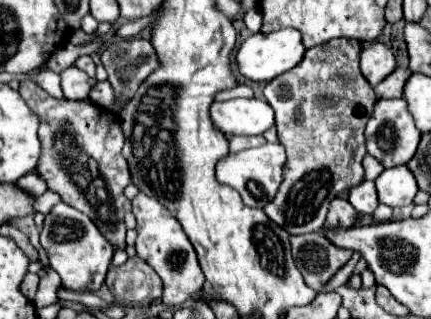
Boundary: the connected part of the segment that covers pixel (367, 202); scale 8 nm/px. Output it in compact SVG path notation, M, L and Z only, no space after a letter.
M363 181L359 187L349 191L349 203L355 207L359 215L371 215L379 201L375 195L375 183L373 181Z

